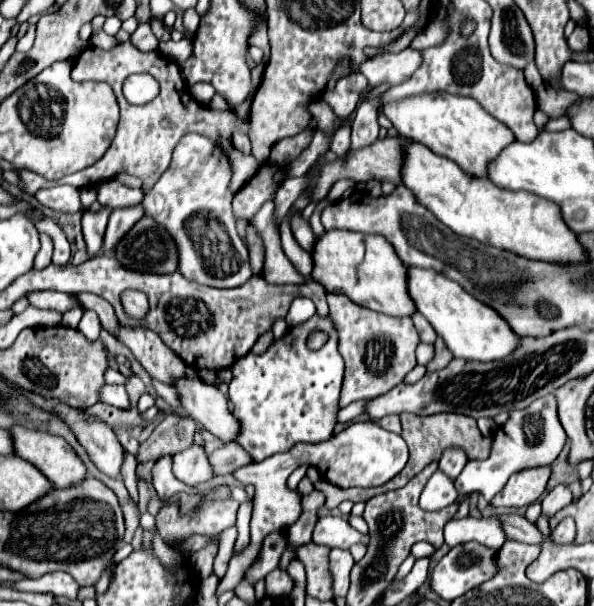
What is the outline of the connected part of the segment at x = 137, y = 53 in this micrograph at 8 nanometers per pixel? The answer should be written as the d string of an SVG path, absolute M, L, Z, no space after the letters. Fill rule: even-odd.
M120 43L112 51L88 47L76 57L74 67L72 67L72 79L74 81L104 81L104 83L108 83L118 97L120 123L118 123L118 133L116 133L112 145L108 147L108 151L92 167L86 167L80 173L68 175L68 177L60 179L60 183L68 183L68 185L82 189L82 187L92 187L102 181L108 181L114 175L118 175L120 171L126 171L128 175L140 177L142 191L148 191L148 187L152 187L152 183L156 183L156 179L160 179L160 175L168 169L168 163L172 161L172 151L184 133L204 135L204 137L212 139L216 143L216 147L224 147L224 155L228 155L228 159L232 159L232 193L236 193L256 173L258 163L252 157L244 157L232 145L234 131L248 133L248 119L240 119L230 109L216 111L216 109L208 109L208 107L200 105L190 95L188 85L180 73L180 67L172 59L168 61L158 51L144 53L138 47L134 47L132 43ZM132 73L152 75L160 83L160 95L146 105L128 103L126 97L122 95L122 85L124 85L126 77Z

